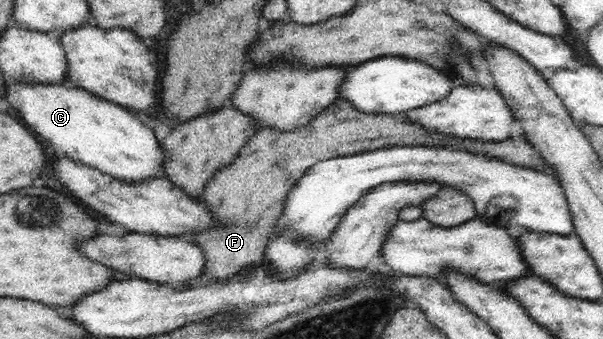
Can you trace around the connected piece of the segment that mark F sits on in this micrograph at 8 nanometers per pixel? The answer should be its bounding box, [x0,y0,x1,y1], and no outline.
[186,96,550,284]

